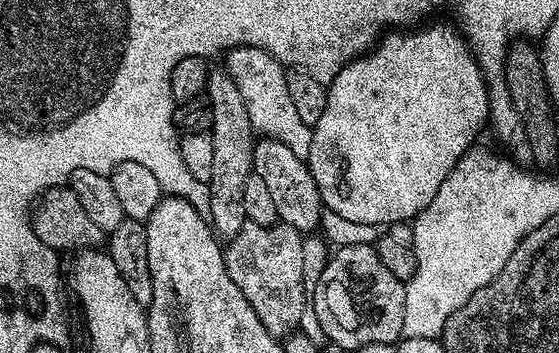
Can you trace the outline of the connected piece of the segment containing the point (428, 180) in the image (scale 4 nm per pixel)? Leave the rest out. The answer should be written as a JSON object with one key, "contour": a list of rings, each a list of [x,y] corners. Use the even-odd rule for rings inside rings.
{"contour":[[[454,23],[451,24],[427,24],[412,27],[410,30],[391,30],[376,43],[375,47],[358,56],[356,60],[350,60],[345,67],[333,78],[333,82],[327,89],[327,101],[325,102],[325,114],[317,118],[317,122],[310,129],[311,149],[305,152],[308,168],[311,169],[313,178],[317,182],[317,190],[323,199],[323,207],[326,211],[336,212],[348,225],[351,224],[406,224],[414,221],[416,216],[433,202],[437,190],[441,190],[441,182],[449,178],[449,170],[457,166],[457,162],[476,143],[479,131],[485,128],[489,117],[489,102],[487,101],[487,78],[479,68],[479,61],[475,53],[471,51],[471,45],[467,43],[467,37]]]}

